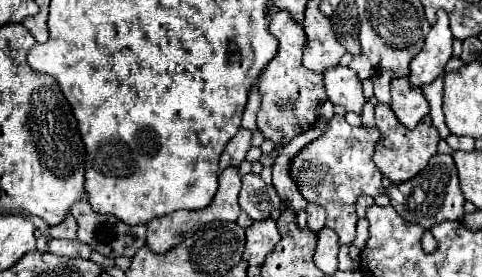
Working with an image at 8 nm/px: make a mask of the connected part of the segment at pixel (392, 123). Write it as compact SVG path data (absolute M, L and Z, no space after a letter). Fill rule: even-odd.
M379 103L375 107L375 121L377 121L377 127L381 131L381 143L377 145L377 151L373 155L373 161L381 169L381 173L385 177L389 177L393 183L403 183L403 181L409 181L411 177L415 177L419 171L423 171L427 167L429 159L437 153L439 133L433 127L429 115L425 115L415 129L407 129L407 127L403 127L397 121L397 117L391 111L389 105Z

